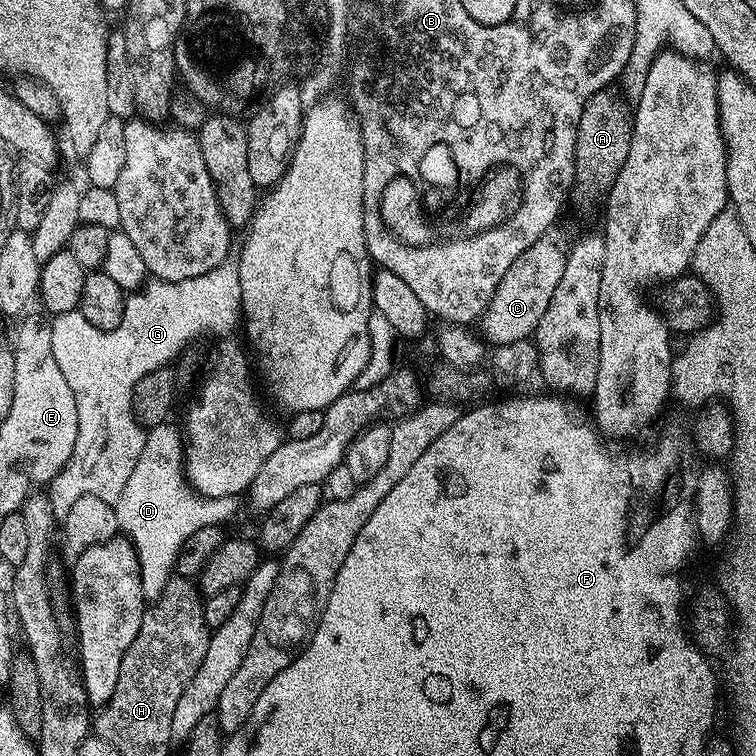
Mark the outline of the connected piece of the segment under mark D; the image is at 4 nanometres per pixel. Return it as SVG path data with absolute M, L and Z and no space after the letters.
M165 422L147 429L137 465L134 466L125 489L122 490L119 498L113 504L120 532L131 541L135 546L135 552L138 554L139 573L142 579L142 592L145 601L155 602L161 596L162 590L165 589L168 581L172 578L176 556L180 553L186 539L205 526L224 526L224 523L235 514L236 503L238 503L238 500L235 496L219 496L210 499L197 495L189 487L188 481L184 477L183 433L177 425L175 427L172 422Z

